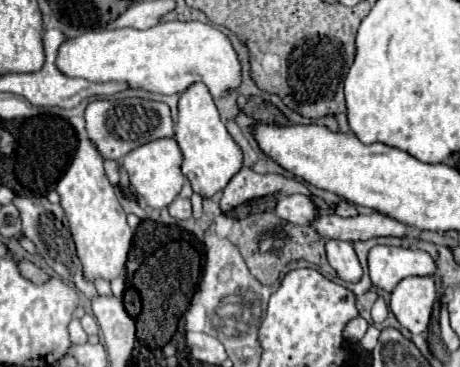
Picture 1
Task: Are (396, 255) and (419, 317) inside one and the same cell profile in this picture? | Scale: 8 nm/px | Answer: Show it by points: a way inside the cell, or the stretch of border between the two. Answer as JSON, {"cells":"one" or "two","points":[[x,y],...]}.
{"cells":"two","points":[[391,293],[392,290],[394,290],[394,288],[402,280],[404,280],[404,278],[409,278],[410,276],[432,277]]}

